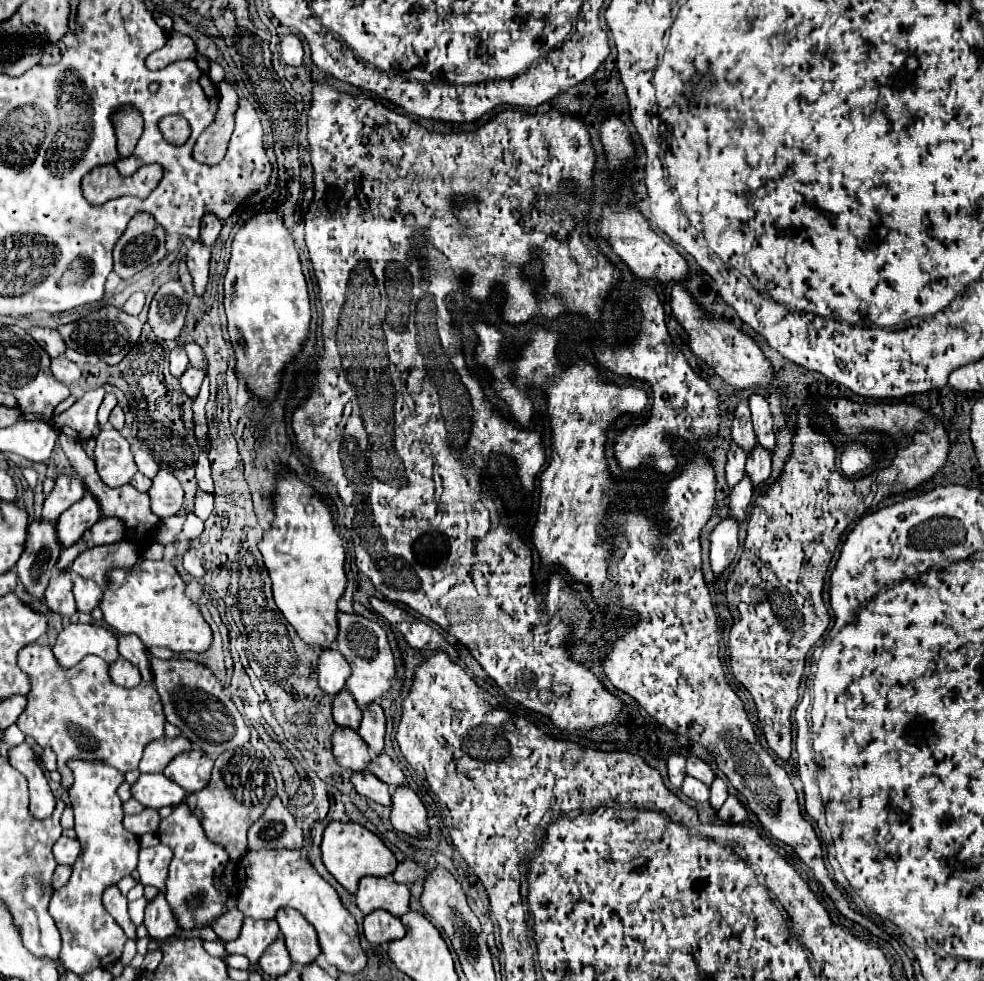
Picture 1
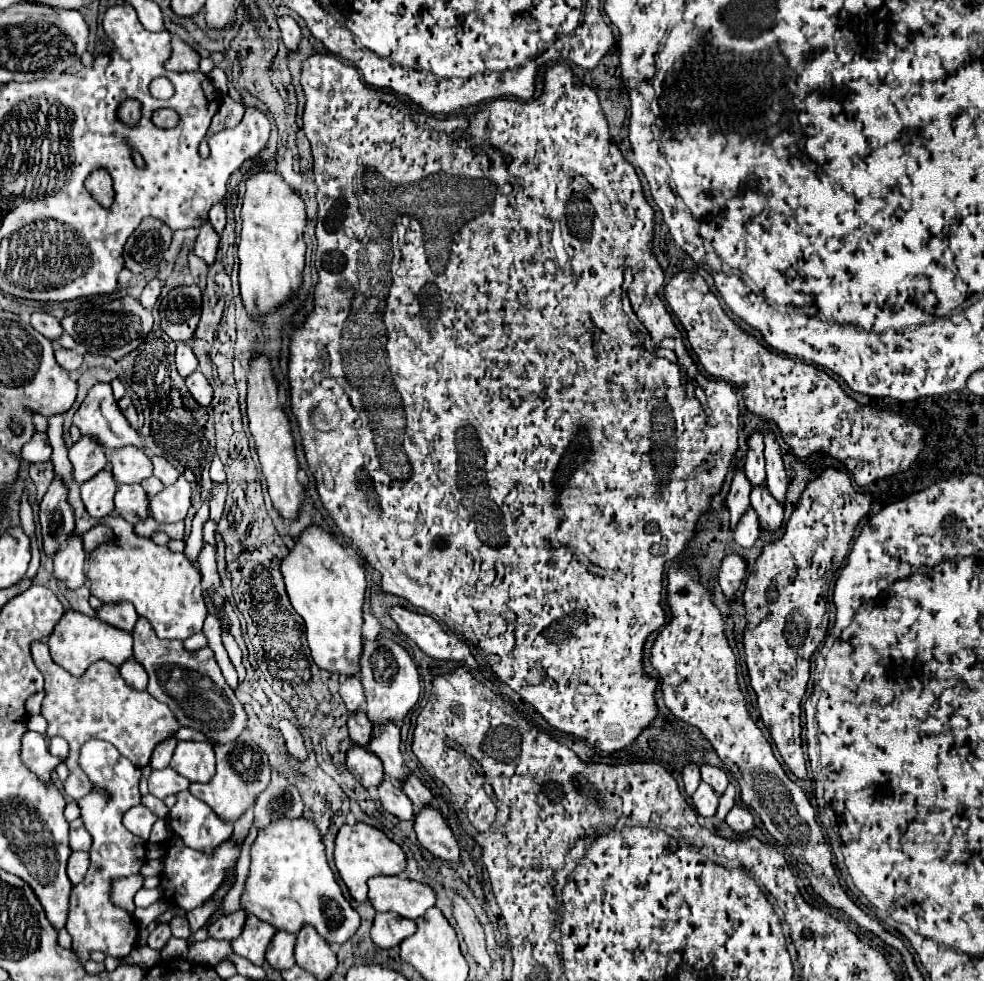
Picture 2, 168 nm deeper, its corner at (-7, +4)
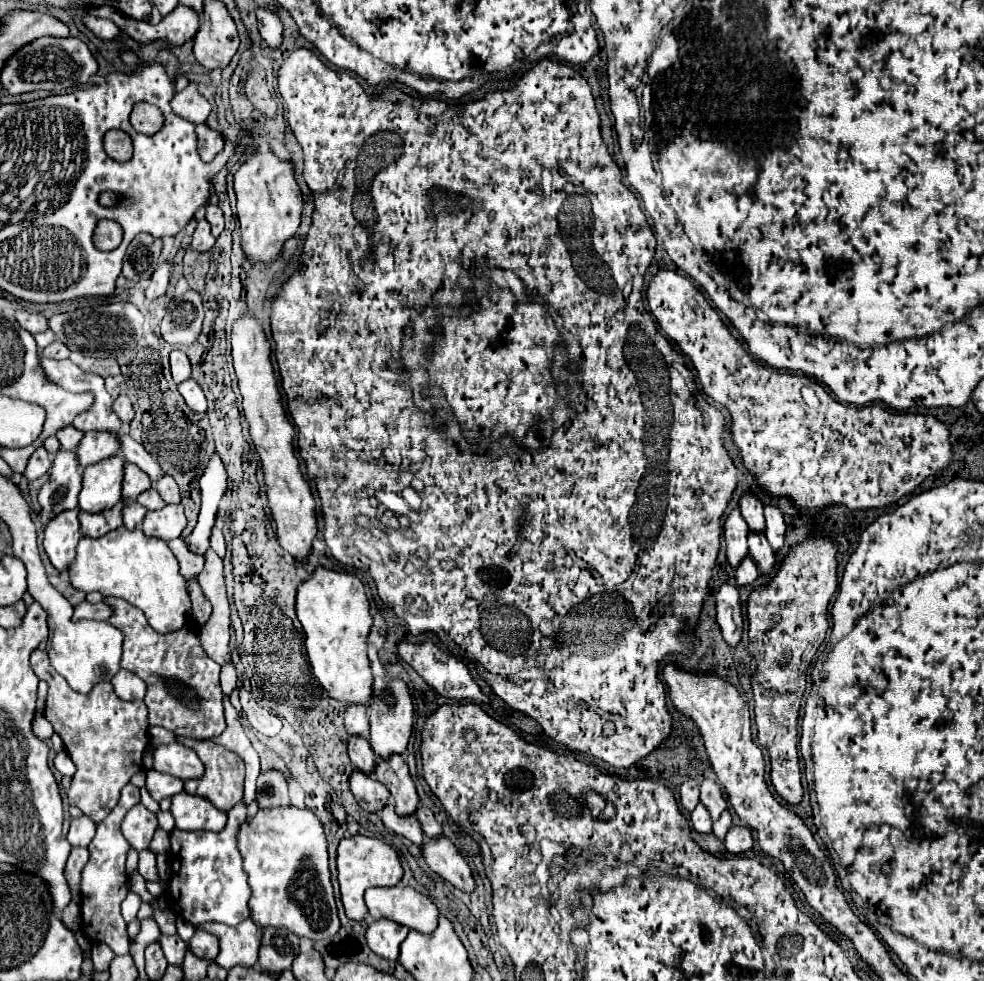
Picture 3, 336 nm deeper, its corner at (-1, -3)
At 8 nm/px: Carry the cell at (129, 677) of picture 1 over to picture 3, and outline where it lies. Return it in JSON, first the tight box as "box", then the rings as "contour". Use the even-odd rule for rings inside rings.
{"box":[111,670,145,700],"contour":[[[119,670],[113,680],[111,680],[113,688],[115,688],[115,694],[121,698],[121,700],[143,700],[145,696],[145,682],[135,676],[133,672],[129,670]]]}

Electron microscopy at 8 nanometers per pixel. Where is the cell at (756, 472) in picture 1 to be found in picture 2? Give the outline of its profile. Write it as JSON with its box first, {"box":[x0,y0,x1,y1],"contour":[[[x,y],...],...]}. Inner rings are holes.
{"box":[751,485,783,531],"contour":[[[755,485],[751,491],[751,505],[759,513],[759,523],[767,531],[777,531],[783,523],[783,505],[771,495],[767,485]]]}

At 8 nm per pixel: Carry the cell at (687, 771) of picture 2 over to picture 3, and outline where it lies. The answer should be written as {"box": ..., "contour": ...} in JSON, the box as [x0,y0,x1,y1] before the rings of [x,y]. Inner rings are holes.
{"box":[679,780,699,812],"contour":[[[687,780],[687,782],[683,782],[681,788],[679,788],[679,792],[681,792],[681,804],[683,804],[685,810],[689,810],[689,812],[699,804],[697,788],[699,788],[699,782],[697,782],[697,780]]]}

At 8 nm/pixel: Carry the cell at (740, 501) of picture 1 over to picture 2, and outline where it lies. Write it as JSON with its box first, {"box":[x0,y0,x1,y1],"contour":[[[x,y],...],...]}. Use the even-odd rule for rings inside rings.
{"box":[735,505,759,547],"contour":[[[749,505],[745,513],[739,517],[739,523],[735,525],[735,541],[741,547],[751,547],[757,539],[757,533],[759,533],[759,517],[755,509]]]}

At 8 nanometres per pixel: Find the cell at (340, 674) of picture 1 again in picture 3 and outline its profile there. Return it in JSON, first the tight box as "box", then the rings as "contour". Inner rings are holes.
{"box":[345,706,369,736],"contour":[[[349,706],[347,712],[345,712],[345,728],[351,736],[369,736],[367,708]]]}

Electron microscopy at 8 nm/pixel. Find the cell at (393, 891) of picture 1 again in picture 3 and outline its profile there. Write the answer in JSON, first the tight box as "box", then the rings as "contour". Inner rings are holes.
{"box":[365,884,439,934],"contour":[[[397,884],[393,888],[369,888],[365,892],[369,916],[387,918],[421,934],[431,934],[437,928],[439,910],[421,892]]]}

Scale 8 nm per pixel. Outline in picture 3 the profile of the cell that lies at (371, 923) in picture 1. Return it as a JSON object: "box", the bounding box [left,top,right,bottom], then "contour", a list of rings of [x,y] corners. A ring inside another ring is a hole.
{"box":[367,920,409,962],"contour":[[[375,920],[367,928],[367,944],[377,956],[395,962],[399,958],[399,944],[407,938],[407,932],[409,928],[395,922]]]}

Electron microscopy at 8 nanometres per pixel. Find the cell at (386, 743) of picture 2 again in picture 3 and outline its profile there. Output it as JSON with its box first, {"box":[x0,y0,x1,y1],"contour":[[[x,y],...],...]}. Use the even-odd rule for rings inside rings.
{"box":[385,756,419,816],"contour":[[[393,756],[393,760],[389,760],[389,776],[393,778],[385,778],[385,786],[389,788],[393,802],[395,802],[395,810],[399,816],[413,816],[419,808],[419,796],[415,790],[415,784],[409,776],[409,768],[403,762],[401,756]]]}

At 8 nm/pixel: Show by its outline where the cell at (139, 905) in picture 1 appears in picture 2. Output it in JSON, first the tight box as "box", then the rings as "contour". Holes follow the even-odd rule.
{"box":[135,837,239,911],"contour":[[[173,837],[165,847],[163,873],[161,873],[159,887],[151,890],[141,888],[139,893],[135,895],[135,906],[147,907],[157,899],[167,899],[167,901],[171,899],[173,903],[177,903],[185,911],[191,911],[215,893],[215,889],[221,885],[221,881],[225,877],[225,871],[237,863],[237,857],[239,857],[239,849],[235,847],[235,843],[231,839],[225,841],[211,857],[207,857],[205,853],[199,853],[195,849],[185,847],[179,837]]]}

